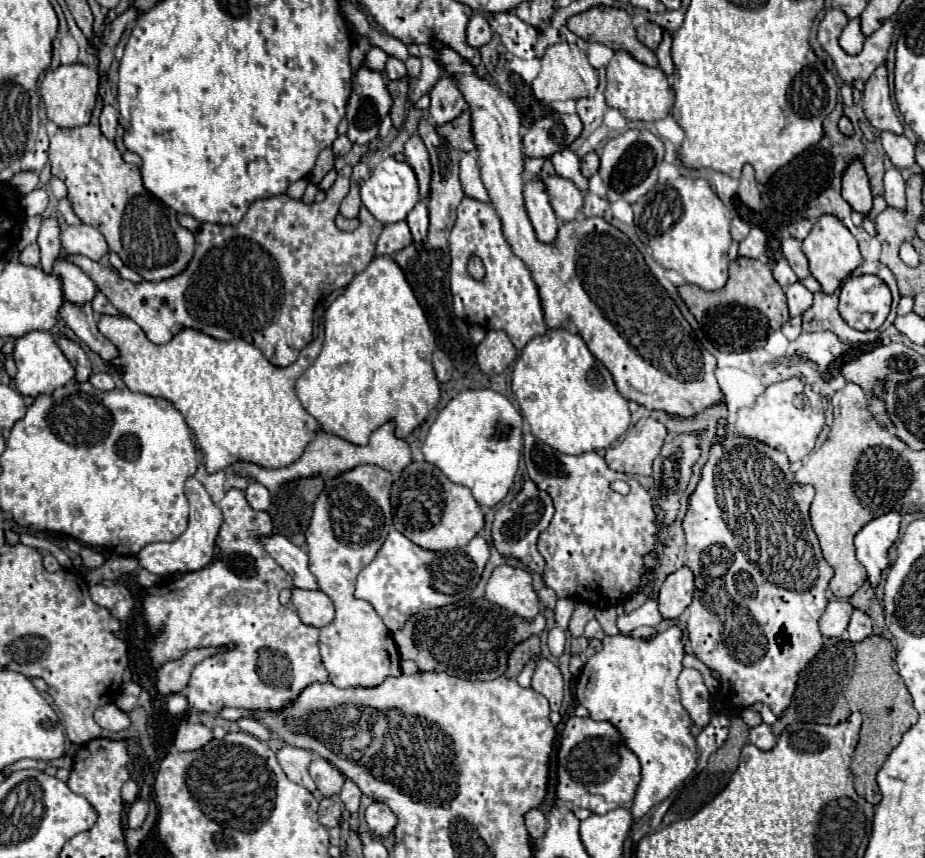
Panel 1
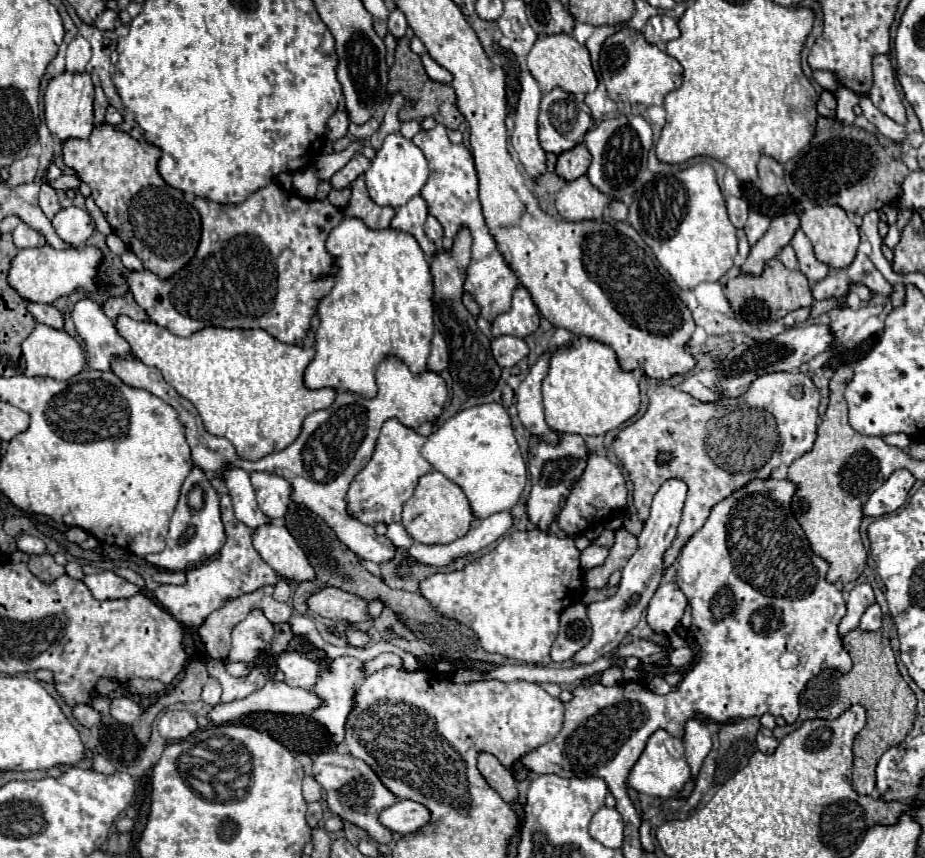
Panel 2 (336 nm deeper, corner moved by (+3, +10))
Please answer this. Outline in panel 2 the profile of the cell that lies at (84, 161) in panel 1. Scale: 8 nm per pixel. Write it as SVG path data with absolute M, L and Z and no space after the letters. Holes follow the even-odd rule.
M110 124L94 126L90 138L70 138L62 144L64 164L76 172L76 176L92 188L92 198L96 206L104 212L112 232L122 238L122 242L138 254L144 268L154 272L160 278L170 278L176 274L196 252L200 240L200 216L198 212L184 200L184 194L172 186L168 186L158 174L158 158L160 150L142 140L134 140L130 134L116 130Z

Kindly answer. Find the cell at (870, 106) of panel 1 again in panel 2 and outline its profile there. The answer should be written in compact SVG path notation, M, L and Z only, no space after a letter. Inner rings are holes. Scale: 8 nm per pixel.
M886 54L874 56L872 68L874 68L874 84L866 96L888 118L892 118L898 124L906 124L906 110L904 110L900 94L896 90L894 68L890 64L890 58Z

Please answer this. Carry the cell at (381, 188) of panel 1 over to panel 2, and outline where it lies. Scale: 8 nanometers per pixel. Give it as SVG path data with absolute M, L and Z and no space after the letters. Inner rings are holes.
M390 134L384 140L384 146L376 152L370 168L364 174L370 198L378 206L390 206L400 208L404 206L412 196L420 194L422 186L428 180L428 162L426 156L418 146L414 146L412 140L406 140L402 134Z

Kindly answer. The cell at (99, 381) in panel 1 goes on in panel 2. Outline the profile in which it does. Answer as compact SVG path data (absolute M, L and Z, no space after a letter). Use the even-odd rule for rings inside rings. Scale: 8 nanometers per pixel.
M82 298L74 304L72 320L76 324L76 332L86 342L88 366L92 370L108 370L110 360L114 356L126 354L132 356L126 340L116 332L114 320L106 318L102 308L92 298Z

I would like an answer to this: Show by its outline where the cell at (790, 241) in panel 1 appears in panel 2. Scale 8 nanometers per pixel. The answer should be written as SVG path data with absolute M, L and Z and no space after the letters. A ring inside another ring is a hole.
M798 230L794 234L794 238L792 238L790 244L792 244L794 252L796 252L800 272L810 280L810 284L814 284L814 282L818 282L818 280L822 280L822 278L828 276L830 268L826 264L822 264L822 262L816 260L812 244L810 244L810 240L806 238L806 234L802 230Z

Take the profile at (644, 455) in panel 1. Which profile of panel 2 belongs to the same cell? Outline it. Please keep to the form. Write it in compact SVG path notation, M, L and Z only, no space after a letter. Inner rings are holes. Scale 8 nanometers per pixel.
M774 372L774 374L760 376L750 384L750 390L746 394L738 398L724 398L724 400L718 400L716 404L696 404L696 400L690 398L690 394L678 392L676 388L666 386L666 384L650 386L648 398L650 398L650 404L648 404L646 414L634 424L618 432L618 436L614 438L612 450L622 462L622 466L626 468L634 484L634 506L638 508L640 520L648 518L650 502L666 478L682 478L688 484L688 498L684 504L682 522L678 526L676 540L664 558L666 568L674 562L674 558L678 556L686 540L704 526L714 504L730 496L730 492L736 490L738 486L744 486L746 482L750 482L750 478L768 478L778 466L782 464L790 466L802 454L812 450L812 444L816 438L820 392L814 386L814 382L802 372ZM660 452L670 452L672 458L660 462L658 460Z

